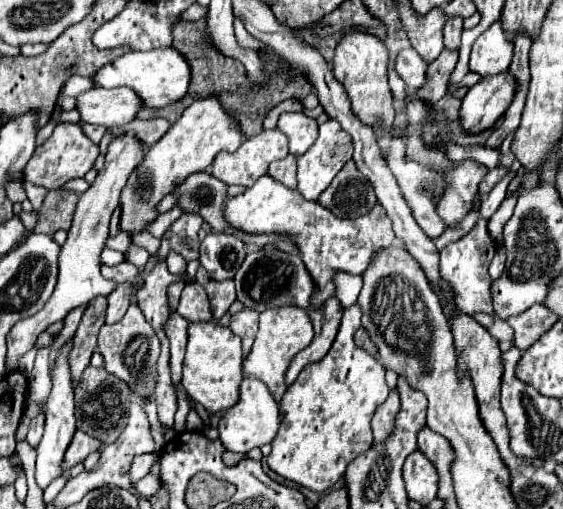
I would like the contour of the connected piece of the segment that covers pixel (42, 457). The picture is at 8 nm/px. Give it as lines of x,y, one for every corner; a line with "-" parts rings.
70,342
60,350
60,356
56,360
56,368
52,372
52,392
46,402
46,424
44,424
44,436
38,444
38,458
36,458
36,482
44,490
52,480
58,476
64,476
62,462
64,462
64,452
66,446
70,444
74,436
74,392
72,392
72,382
70,382
70,368
66,366
66,354
70,352

